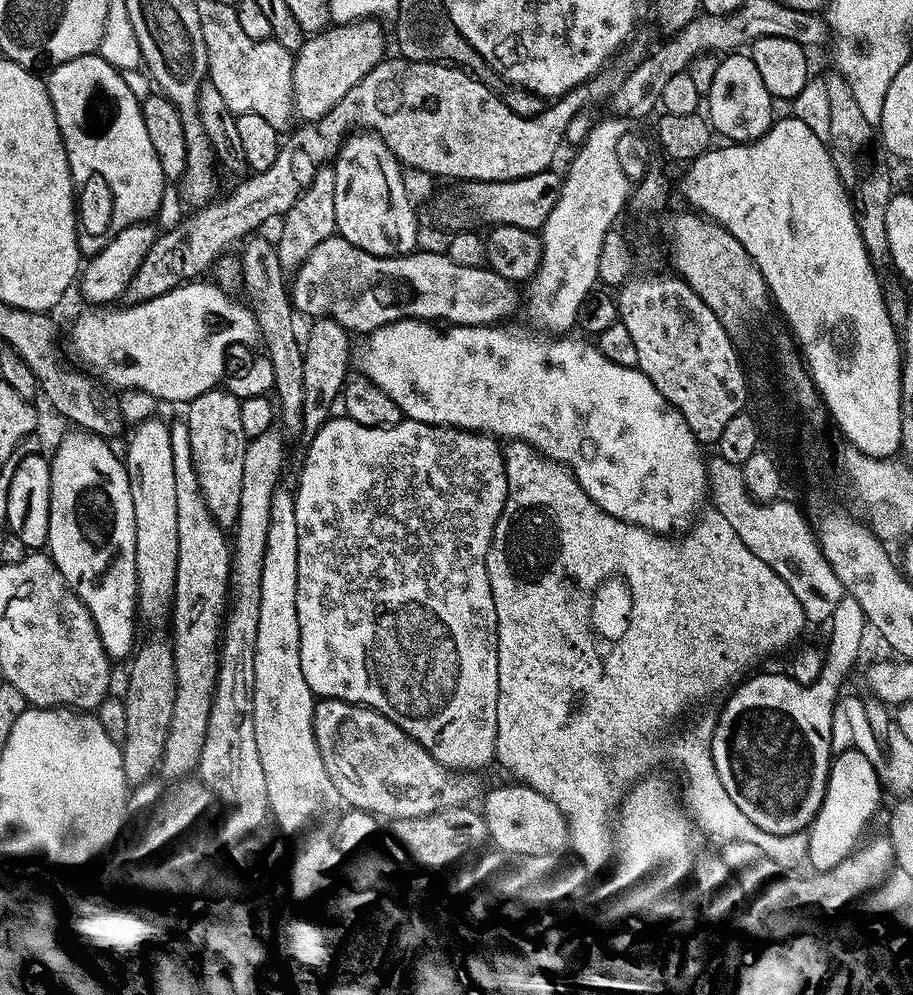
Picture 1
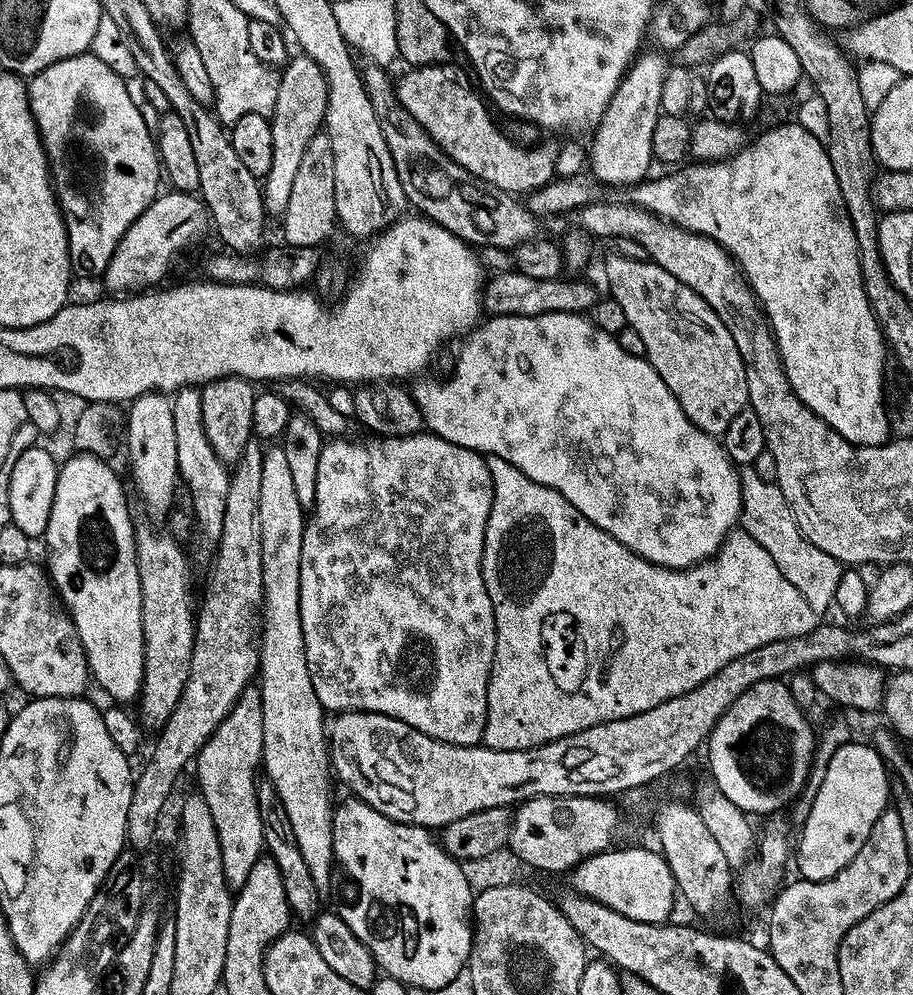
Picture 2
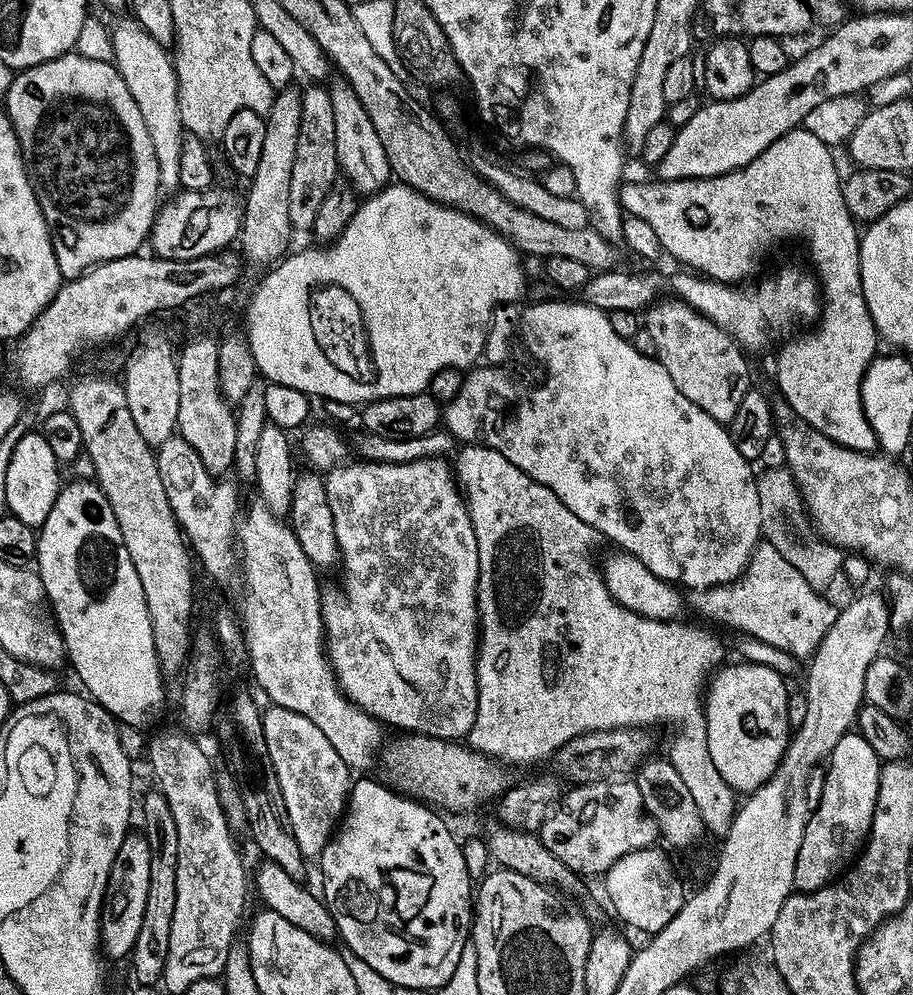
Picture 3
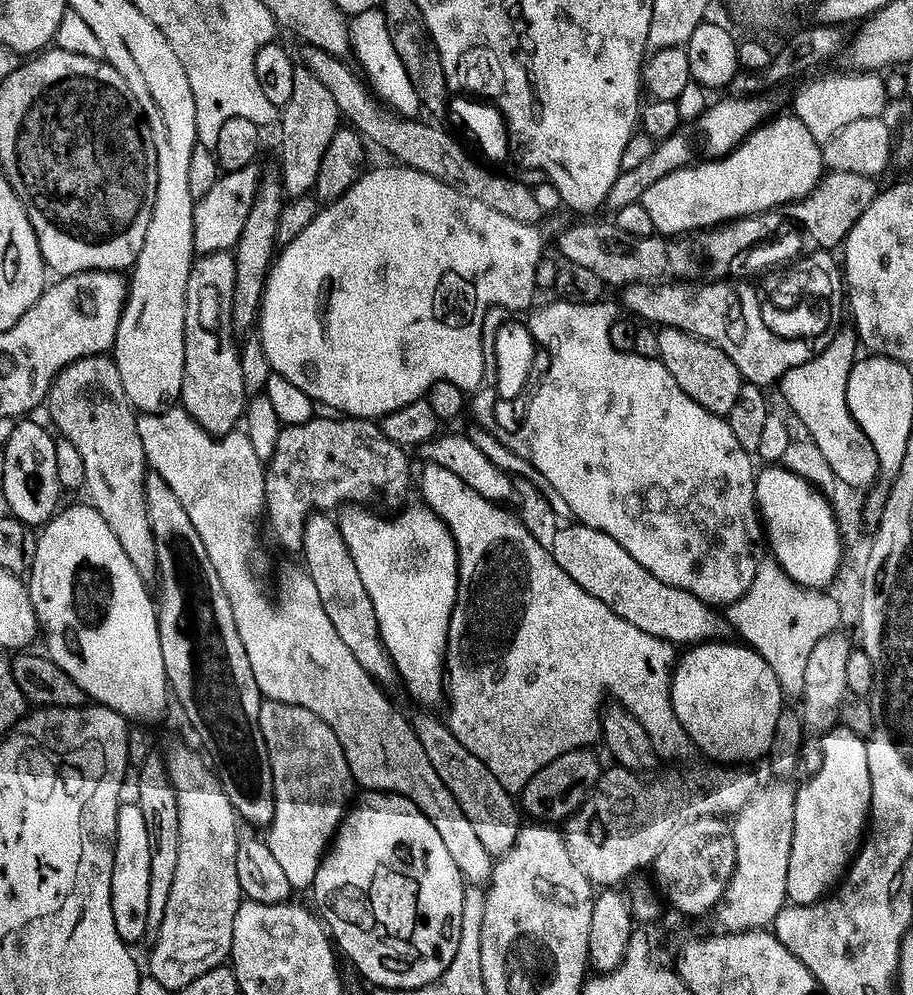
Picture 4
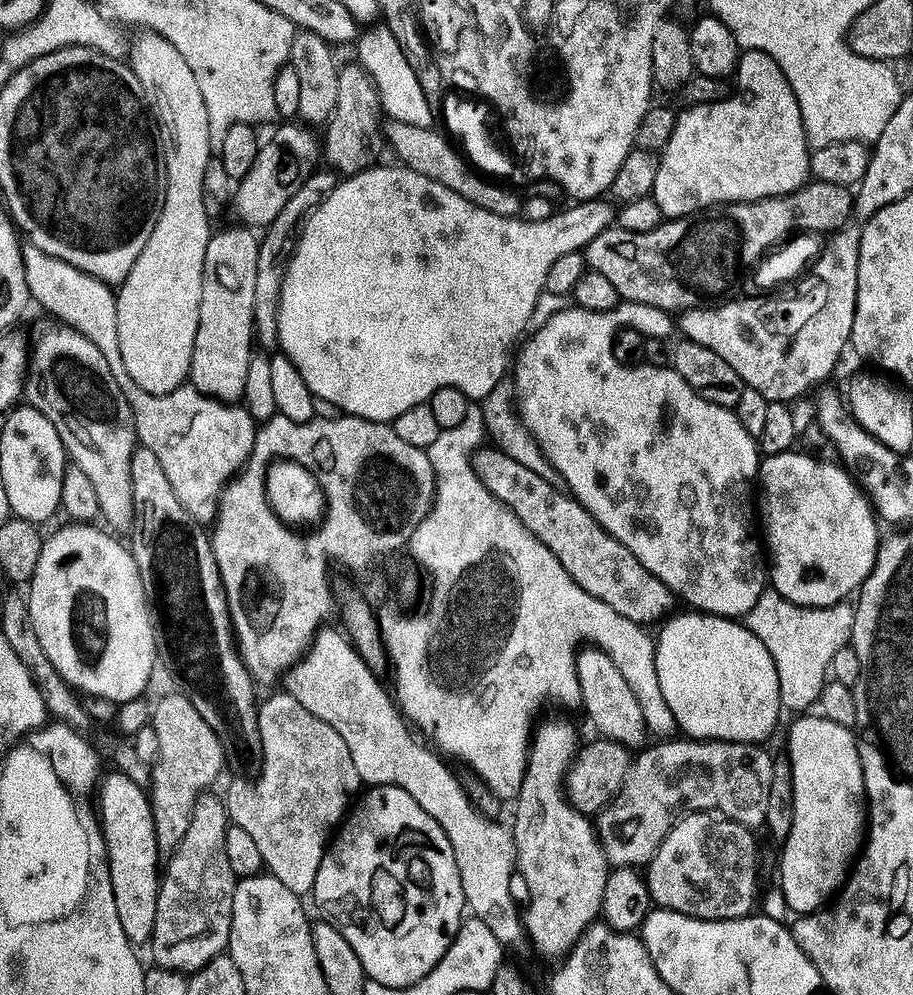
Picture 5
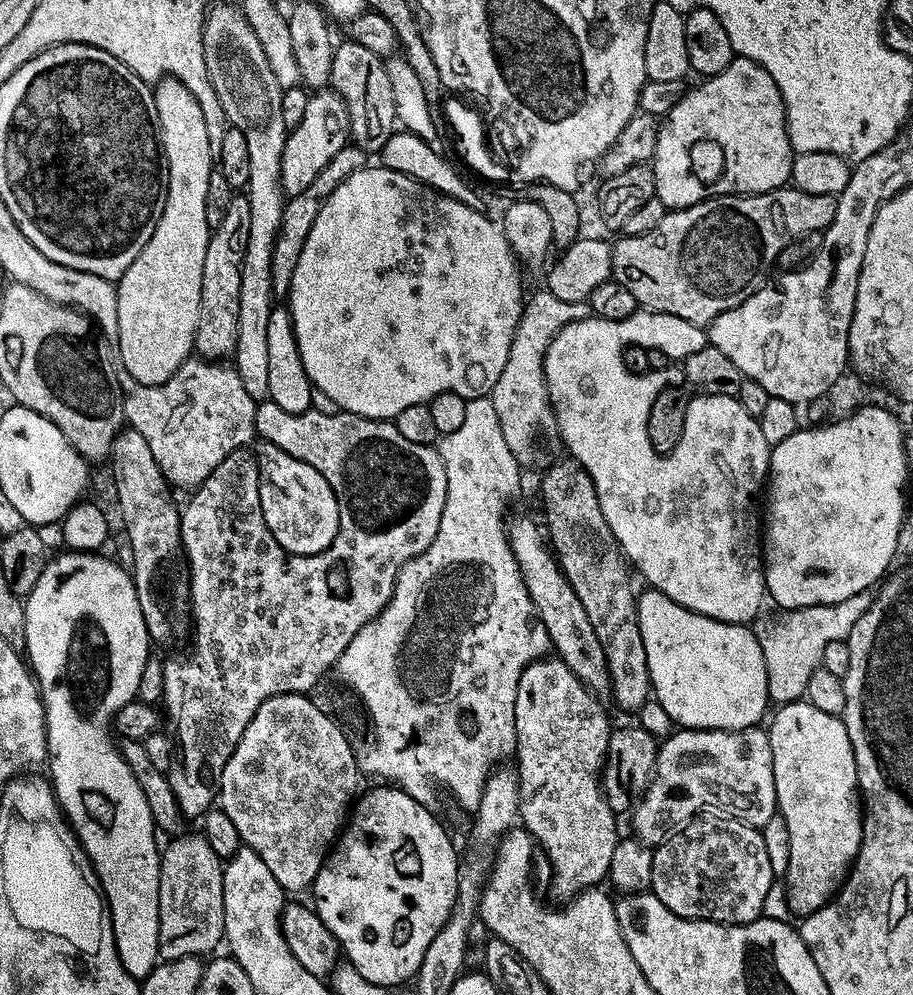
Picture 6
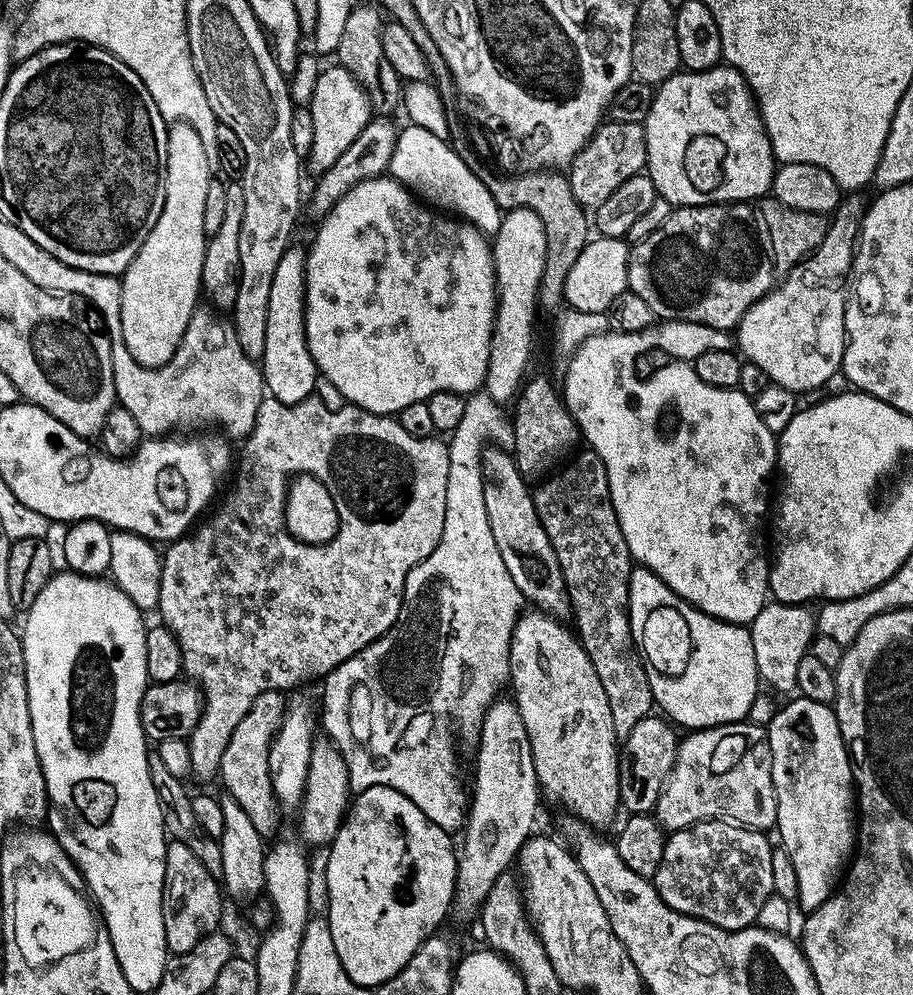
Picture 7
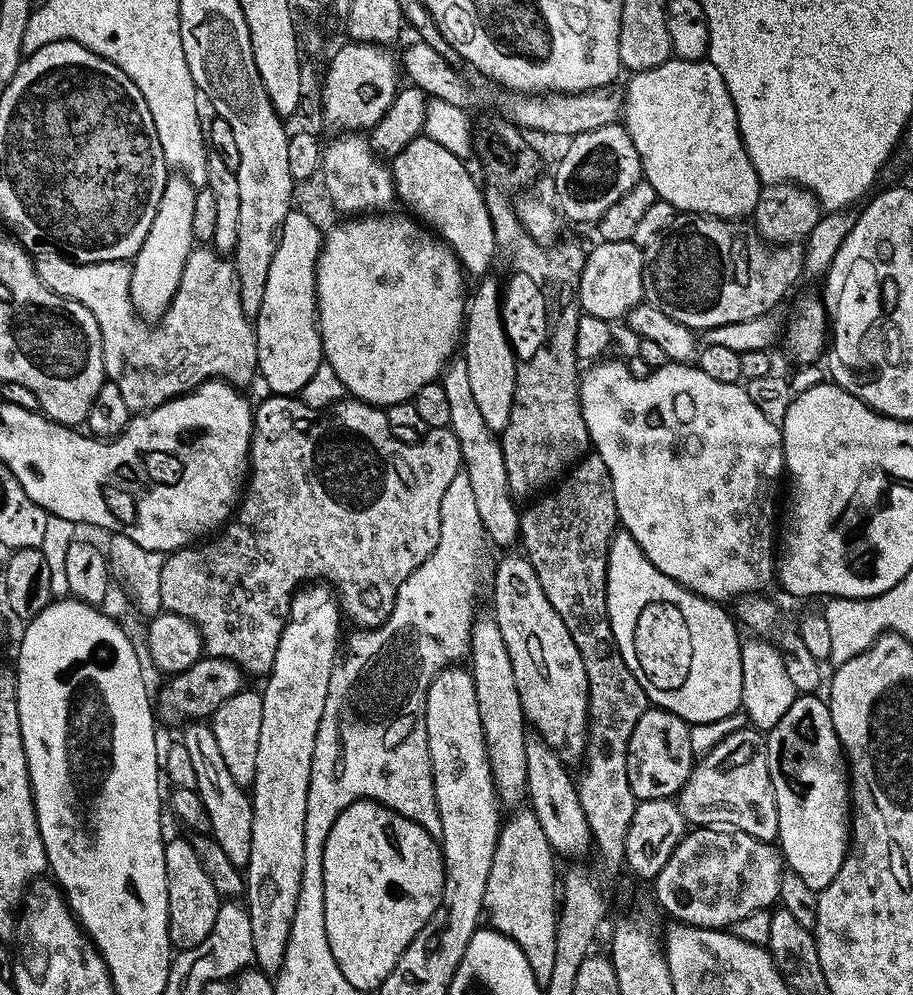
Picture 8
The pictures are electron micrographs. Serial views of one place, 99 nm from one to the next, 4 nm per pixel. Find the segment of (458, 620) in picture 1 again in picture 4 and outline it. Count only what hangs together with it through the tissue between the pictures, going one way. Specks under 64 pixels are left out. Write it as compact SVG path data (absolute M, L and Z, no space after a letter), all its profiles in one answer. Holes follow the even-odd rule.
M423 503L411 504L389 515L392 516L389 520L375 516L372 513L375 511L364 506L344 506L339 509L338 523L342 538L346 538L346 550L350 550L354 566L358 566L362 586L366 586L366 594L370 594L370 602L374 602L374 618L378 618L380 637L394 662L399 683L404 683L405 690L420 706L430 706L426 704L436 704L446 696L448 627L460 582L460 558L456 539L444 525L444 519Z

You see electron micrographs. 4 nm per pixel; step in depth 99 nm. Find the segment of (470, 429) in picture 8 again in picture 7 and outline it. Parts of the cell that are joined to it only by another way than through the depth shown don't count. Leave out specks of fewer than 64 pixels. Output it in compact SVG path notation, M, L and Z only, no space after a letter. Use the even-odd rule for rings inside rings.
M500 446L485 447L480 456L480 469L484 479L486 518L490 518L490 534L494 534L498 554L502 554L506 570L510 570L510 578L514 578L514 586L518 586L521 597L534 603L531 605L539 611L557 618L567 617L570 609L562 566L558 566L558 554L554 554L554 546L550 546L550 538L546 538L546 530L542 530L542 522L532 501L533 489L519 472L513 453Z

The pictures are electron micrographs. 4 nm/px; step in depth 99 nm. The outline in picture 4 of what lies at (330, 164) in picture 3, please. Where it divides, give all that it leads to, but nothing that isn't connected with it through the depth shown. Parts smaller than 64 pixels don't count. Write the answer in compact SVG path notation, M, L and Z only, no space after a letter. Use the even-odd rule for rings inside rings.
M297 66L294 70L294 91L290 102L285 104L278 116L280 128L280 172L279 179L289 197L299 198L309 195L318 182L323 156L335 132L342 127L342 117L338 102L330 95L330 90L322 86L309 68Z

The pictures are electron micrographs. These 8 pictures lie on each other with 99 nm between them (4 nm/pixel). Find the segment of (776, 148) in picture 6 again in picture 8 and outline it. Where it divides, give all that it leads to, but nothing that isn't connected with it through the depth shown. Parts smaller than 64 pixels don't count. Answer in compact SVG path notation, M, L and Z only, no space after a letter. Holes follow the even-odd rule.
M670 58L653 68L643 68L629 75L624 93L622 123L632 135L638 150L643 179L654 186L657 197L665 200L680 214L717 216L739 221L755 213L762 187L754 166L746 159L746 146L740 137L738 114L726 90L722 74L707 59L678 60Z

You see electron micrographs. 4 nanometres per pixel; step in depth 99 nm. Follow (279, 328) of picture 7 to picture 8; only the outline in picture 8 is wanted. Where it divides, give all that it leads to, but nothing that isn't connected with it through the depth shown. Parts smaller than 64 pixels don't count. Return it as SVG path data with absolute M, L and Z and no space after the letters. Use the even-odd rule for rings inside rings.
M289 212L282 226L282 238L270 261L266 294L254 318L258 346L259 379L269 393L278 396L300 394L320 364L325 363L320 337L320 315L316 309L316 263L320 258L322 232L306 214Z

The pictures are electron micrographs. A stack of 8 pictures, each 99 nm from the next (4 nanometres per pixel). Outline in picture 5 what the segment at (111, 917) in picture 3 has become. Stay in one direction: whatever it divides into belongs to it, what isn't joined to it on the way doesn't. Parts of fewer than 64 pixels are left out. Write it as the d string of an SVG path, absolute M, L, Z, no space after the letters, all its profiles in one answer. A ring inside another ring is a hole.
M129 782L122 784L104 784L100 788L100 812L98 811L98 823L100 831L104 834L104 845L108 855L108 869L114 886L114 902L118 906L118 918L122 922L122 930L126 938L133 945L151 941L152 927L154 926L154 914L156 913L156 895L160 889L161 873L158 865L162 857L156 845L154 834L154 818L152 817L152 802L149 793L138 785Z

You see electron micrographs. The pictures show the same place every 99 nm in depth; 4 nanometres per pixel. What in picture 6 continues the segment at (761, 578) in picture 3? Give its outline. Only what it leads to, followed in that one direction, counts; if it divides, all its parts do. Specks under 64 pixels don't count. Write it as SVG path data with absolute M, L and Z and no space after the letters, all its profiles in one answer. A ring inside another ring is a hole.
M871 591L859 592L854 598L846 598L846 602L780 610L775 613L777 616L759 621L760 628L755 629L755 634L766 658L768 698L773 705L795 704L807 693L810 674L821 667L822 650L826 650L830 642L847 640L850 630L854 630L854 622L866 614L873 599Z

